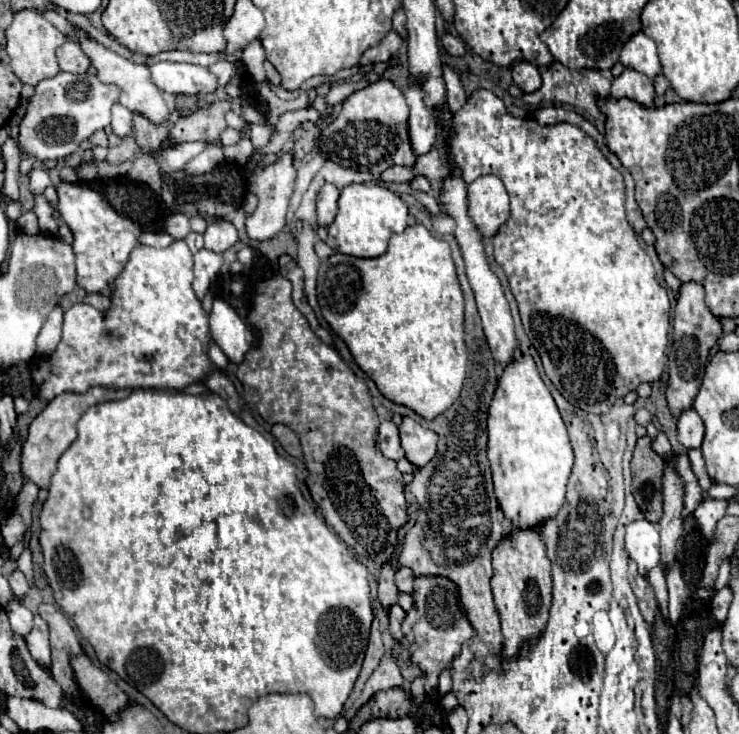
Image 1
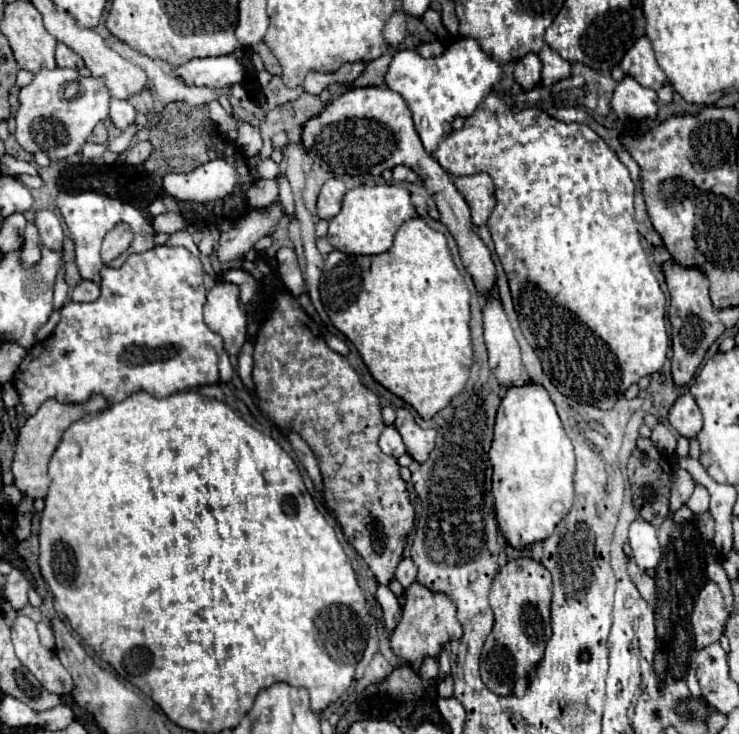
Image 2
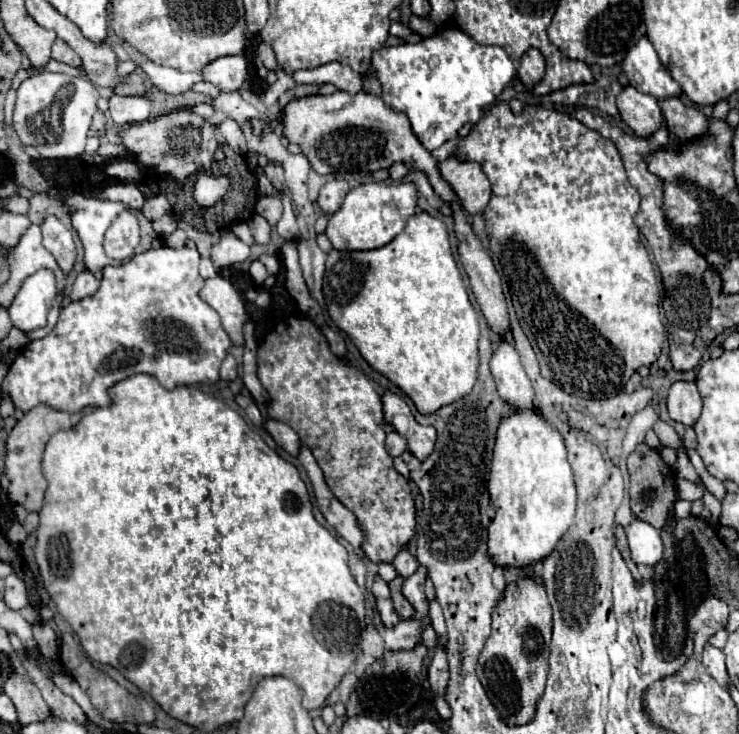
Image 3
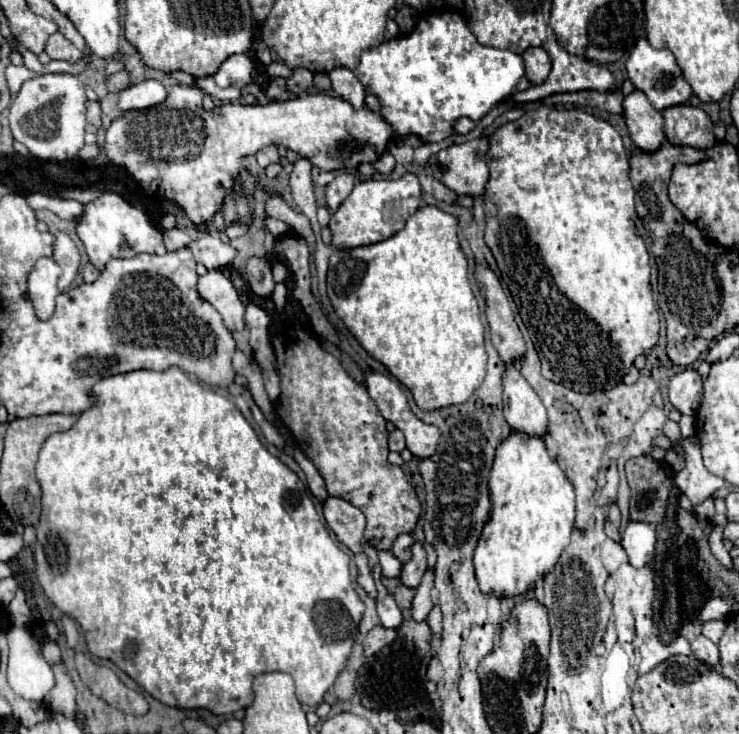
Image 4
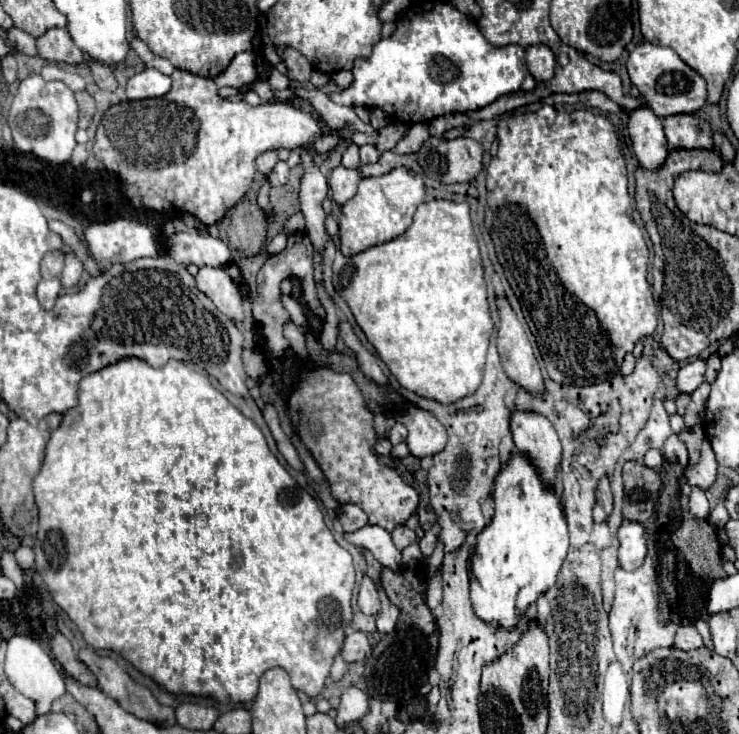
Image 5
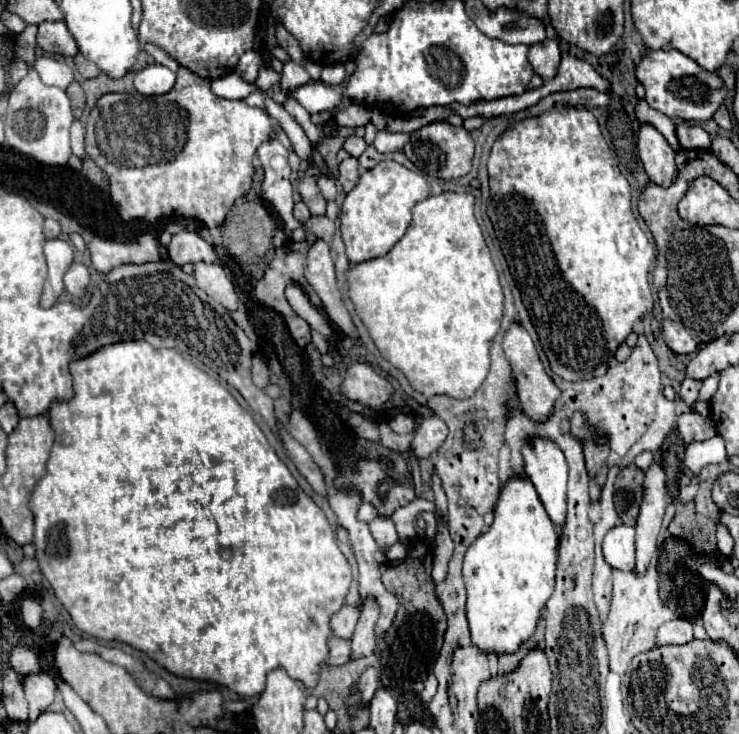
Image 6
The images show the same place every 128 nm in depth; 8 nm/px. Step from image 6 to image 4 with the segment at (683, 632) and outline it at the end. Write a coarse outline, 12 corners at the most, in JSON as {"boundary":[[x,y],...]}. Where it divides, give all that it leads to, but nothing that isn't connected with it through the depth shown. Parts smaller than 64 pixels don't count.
{"boundary":[[702,634],[690,642],[696,658],[716,666],[718,646]]}

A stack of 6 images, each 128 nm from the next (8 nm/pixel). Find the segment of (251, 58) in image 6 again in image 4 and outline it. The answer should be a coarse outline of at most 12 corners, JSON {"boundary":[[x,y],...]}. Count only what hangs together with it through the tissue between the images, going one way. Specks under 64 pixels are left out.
{"boundary":[[230,56],[214,74],[220,88],[252,82],[252,60]]}

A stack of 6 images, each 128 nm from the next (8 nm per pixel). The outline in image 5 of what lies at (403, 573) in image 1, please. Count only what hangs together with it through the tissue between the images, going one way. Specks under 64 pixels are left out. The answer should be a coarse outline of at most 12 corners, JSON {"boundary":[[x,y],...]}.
{"boundary":[[406,524],[392,532],[398,550],[404,550],[416,540],[416,532]]}

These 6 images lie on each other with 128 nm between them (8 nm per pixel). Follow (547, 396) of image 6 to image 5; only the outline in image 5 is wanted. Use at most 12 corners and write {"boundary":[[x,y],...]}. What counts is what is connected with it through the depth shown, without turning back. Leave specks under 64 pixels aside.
{"boundary":[[498,298],[498,354],[506,376],[544,392],[530,340],[508,300]]}

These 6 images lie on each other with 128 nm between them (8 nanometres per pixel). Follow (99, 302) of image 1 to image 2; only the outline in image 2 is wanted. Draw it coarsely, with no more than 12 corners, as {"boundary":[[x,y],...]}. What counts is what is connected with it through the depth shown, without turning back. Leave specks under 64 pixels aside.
{"boundary":[[82,280],[72,290],[74,302],[92,302],[100,296],[98,284]]}

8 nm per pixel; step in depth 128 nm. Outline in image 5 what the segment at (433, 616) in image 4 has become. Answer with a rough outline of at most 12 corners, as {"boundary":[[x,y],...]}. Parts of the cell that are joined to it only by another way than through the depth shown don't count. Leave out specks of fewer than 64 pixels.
{"boundary":[[442,568],[428,580],[428,606],[434,610],[442,602]]}

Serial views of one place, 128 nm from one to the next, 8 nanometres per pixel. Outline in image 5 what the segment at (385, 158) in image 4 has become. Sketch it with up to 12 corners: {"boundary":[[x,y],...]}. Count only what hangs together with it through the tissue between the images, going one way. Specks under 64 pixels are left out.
{"boundary":[[372,144],[360,146],[362,164],[376,162],[378,150]]}

